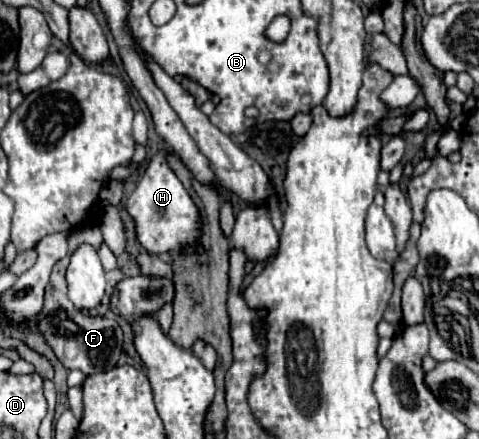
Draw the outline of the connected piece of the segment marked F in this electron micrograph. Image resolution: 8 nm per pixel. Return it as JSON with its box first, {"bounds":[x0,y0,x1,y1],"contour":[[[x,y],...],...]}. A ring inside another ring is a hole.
{"bounds":[39,225,123,375],"contour":[[[87,225],[83,229],[77,229],[71,235],[69,255],[63,257],[61,261],[57,261],[57,265],[51,271],[51,279],[49,279],[49,285],[45,291],[45,307],[39,315],[39,331],[45,335],[47,343],[51,345],[51,349],[59,357],[59,361],[65,365],[65,369],[79,369],[85,375],[93,375],[93,373],[109,371],[117,365],[117,359],[121,355],[121,345],[123,345],[123,333],[121,333],[121,327],[117,325],[115,319],[87,317],[67,297],[65,271],[69,265],[69,257],[73,253],[73,249],[77,249],[77,245],[83,245],[83,243],[89,243],[95,249],[99,249],[99,245],[103,243],[99,225]],[[71,325],[73,325],[73,329],[71,329]]]}

